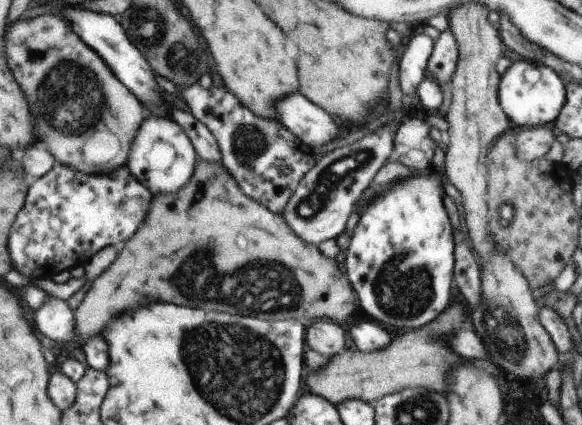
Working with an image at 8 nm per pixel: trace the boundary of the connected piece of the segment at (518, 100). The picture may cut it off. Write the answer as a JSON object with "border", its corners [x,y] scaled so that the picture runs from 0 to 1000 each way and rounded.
{"border":[[[885,144],[868,165],[857,191],[856,233],[863,242],[878,292],[888,296],[930,296],[954,282],[973,235],[973,202],[964,179],[935,151],[909,151],[909,144]]]}

